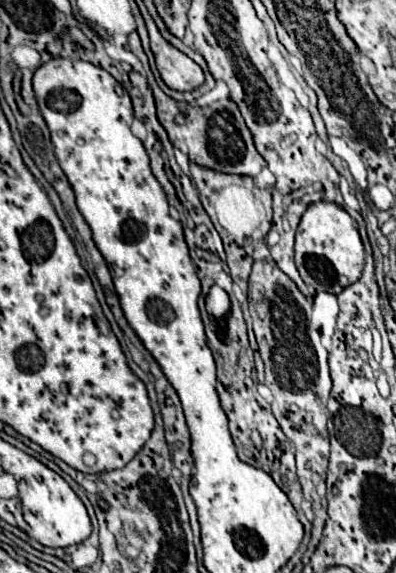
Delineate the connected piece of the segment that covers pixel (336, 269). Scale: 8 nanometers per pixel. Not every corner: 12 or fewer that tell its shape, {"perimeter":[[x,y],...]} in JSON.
{"perimeter":[[312,203],[294,261],[316,293],[362,275],[364,247],[336,203]]}

